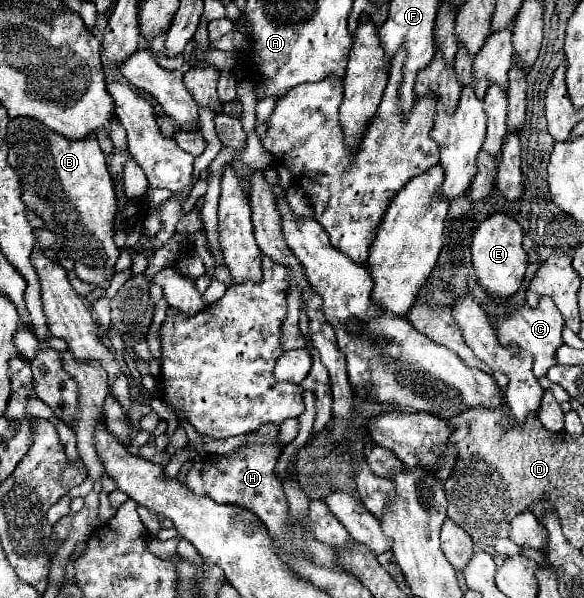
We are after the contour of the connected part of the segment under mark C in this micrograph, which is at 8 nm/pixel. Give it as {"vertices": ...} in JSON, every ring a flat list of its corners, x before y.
{"vertices":[[541,297,537,307,521,305,513,313,503,315,503,317,493,317,493,325,497,331,497,339,501,345,513,347,513,349,523,349,533,355,533,373,535,377,543,377,547,369,555,363,555,353,557,347,563,343,561,341,561,331,563,331,563,317,559,309,555,307,551,297]]}

